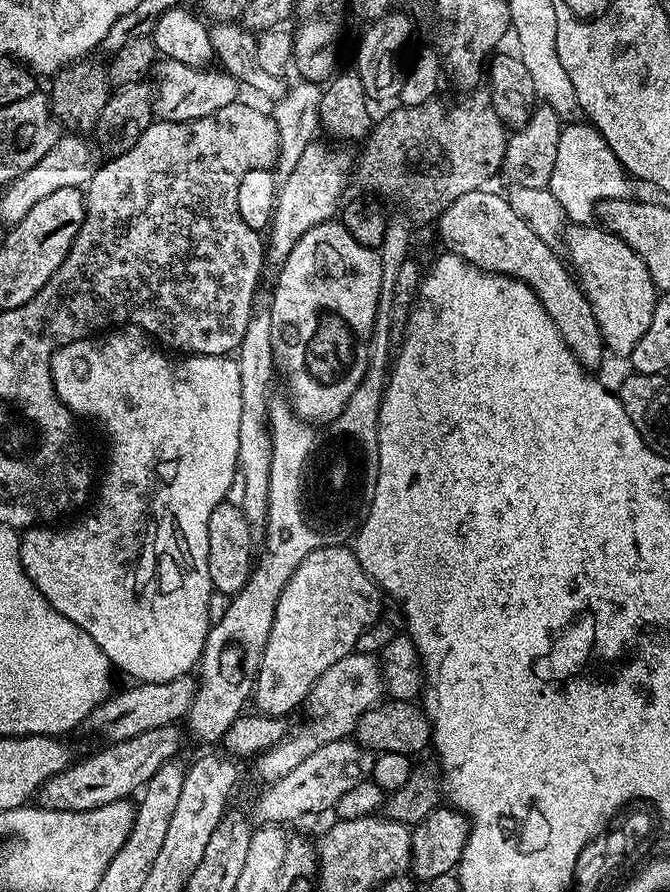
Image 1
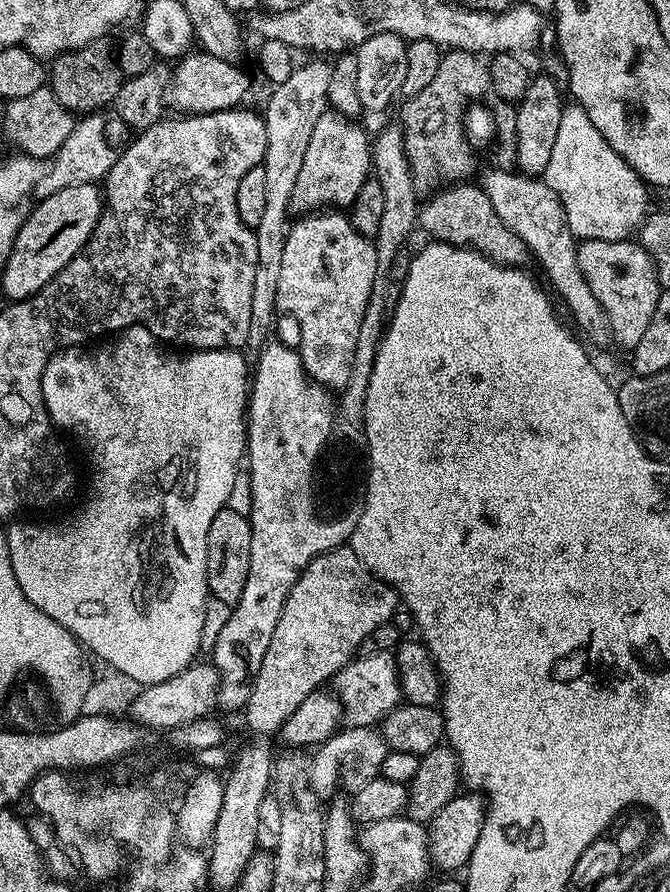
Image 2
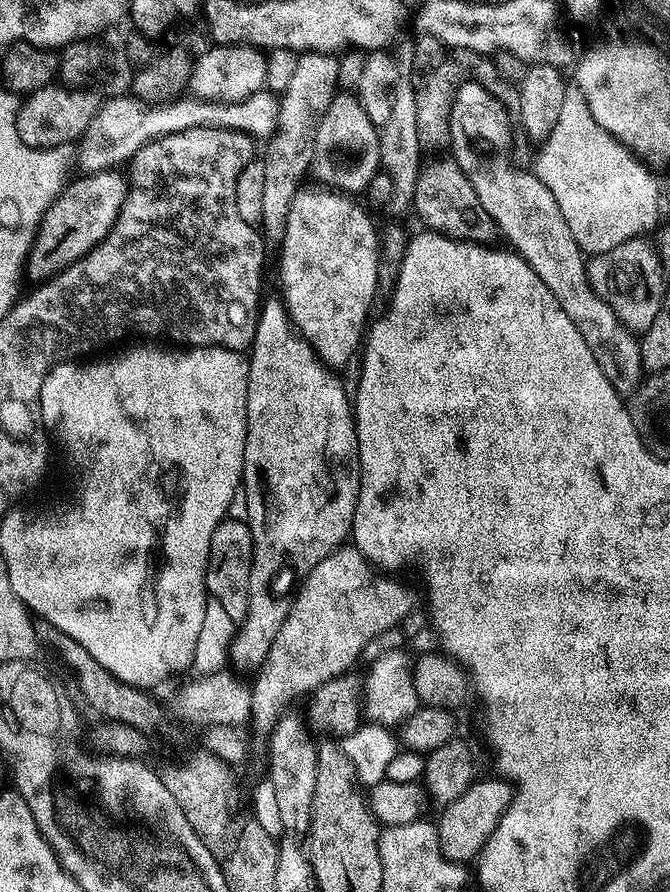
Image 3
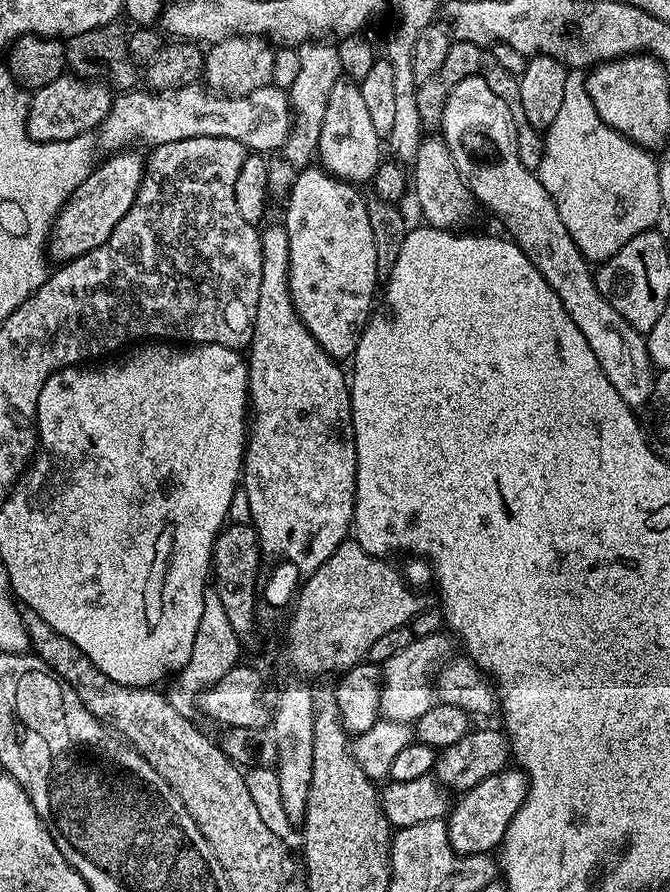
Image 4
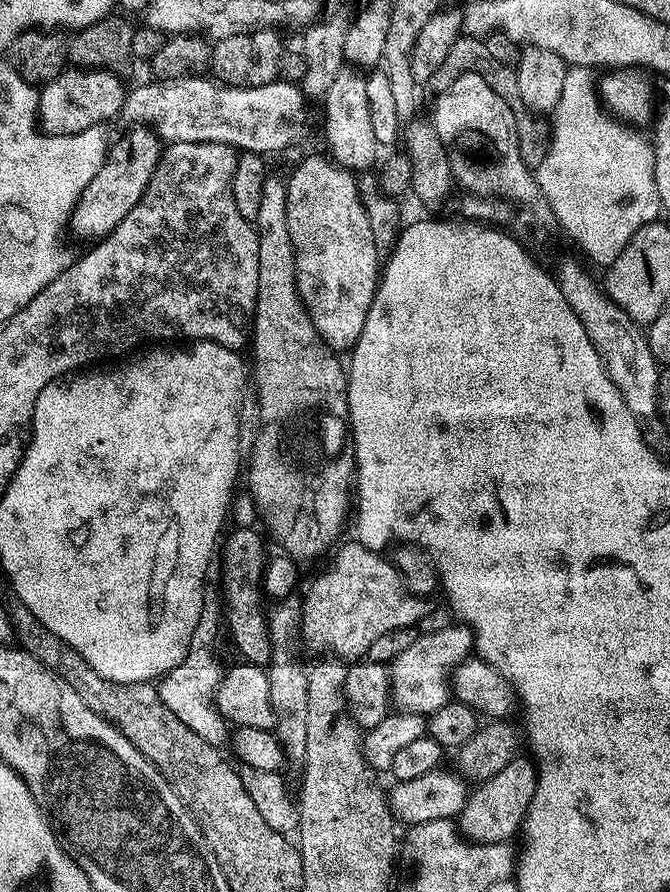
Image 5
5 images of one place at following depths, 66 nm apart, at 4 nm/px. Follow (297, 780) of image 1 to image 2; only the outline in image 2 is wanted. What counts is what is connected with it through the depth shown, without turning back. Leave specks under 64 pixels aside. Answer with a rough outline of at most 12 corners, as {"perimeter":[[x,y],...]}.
{"perimeter":[[341,727],[315,749],[317,797],[366,786],[390,751],[375,727]]}

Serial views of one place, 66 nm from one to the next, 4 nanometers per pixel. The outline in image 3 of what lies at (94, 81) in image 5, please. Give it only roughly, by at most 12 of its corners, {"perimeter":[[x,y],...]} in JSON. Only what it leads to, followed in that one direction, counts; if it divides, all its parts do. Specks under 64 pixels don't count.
{"perimeter":[[53,82],[16,109],[20,141],[64,148],[90,126],[98,99]]}

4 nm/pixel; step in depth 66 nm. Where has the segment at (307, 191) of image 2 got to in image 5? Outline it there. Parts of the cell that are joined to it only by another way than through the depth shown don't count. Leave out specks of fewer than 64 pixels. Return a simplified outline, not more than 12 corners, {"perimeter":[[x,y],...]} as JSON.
{"perimeter":[[345,66],[322,97],[328,148],[341,168],[368,170],[378,145],[368,81]]}

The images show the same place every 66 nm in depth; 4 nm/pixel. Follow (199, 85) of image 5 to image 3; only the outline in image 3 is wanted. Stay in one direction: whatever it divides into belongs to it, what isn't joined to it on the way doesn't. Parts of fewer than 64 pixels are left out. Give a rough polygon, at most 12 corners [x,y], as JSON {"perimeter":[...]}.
{"perimeter":[[267,90],[233,104],[105,99],[78,141],[79,171],[106,172],[190,128],[276,132]]}

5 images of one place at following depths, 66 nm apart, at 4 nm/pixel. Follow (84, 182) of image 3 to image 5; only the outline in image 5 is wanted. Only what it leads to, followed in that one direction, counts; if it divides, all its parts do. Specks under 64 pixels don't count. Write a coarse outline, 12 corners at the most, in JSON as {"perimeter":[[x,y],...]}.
{"perimeter":[[132,126],[76,204],[71,223],[103,238],[138,206],[162,155]]}

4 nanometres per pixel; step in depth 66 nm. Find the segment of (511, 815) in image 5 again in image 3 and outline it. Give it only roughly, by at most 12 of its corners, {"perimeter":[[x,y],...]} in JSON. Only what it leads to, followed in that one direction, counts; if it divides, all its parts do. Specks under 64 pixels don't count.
{"perimeter":[[480,778],[435,821],[442,854],[479,857],[512,800],[505,780]]}

